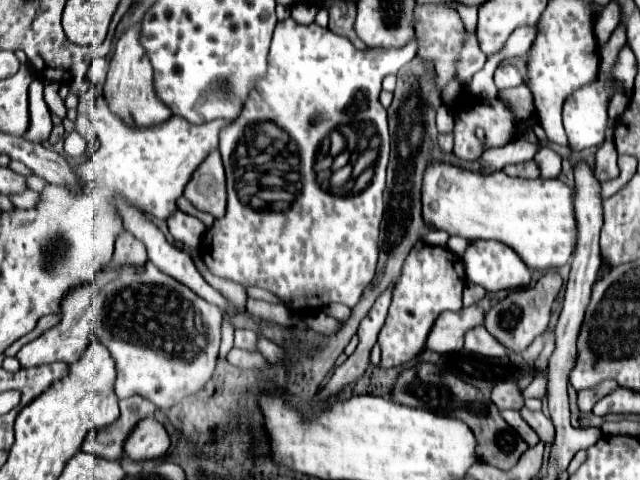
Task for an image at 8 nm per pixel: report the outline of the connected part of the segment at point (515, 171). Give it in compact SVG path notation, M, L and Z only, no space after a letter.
M528 161L528 163L518 163L518 165L506 165L504 173L510 175L510 177L536 179L538 177L538 167L534 167L534 161Z

